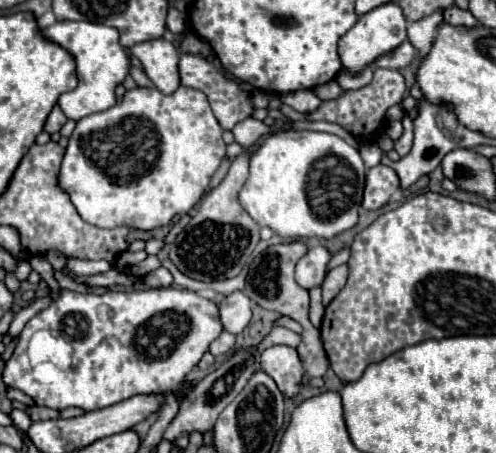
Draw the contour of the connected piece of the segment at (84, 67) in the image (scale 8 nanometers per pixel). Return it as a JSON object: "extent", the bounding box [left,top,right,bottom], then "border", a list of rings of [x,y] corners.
{"extent":[42,21,130,121],"border":[[[56,21],[54,25],[42,29],[42,35],[48,41],[66,49],[76,61],[78,87],[68,93],[62,93],[58,99],[58,105],[68,119],[78,121],[86,115],[104,111],[116,103],[114,89],[128,75],[130,61],[122,45],[118,43],[118,31],[114,27],[106,27],[100,23],[90,23],[90,21]]]}

